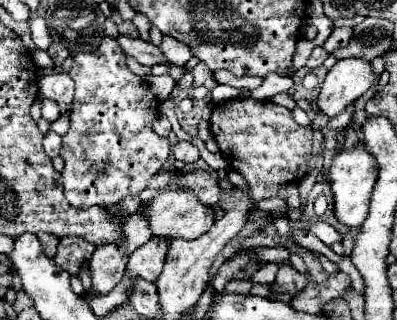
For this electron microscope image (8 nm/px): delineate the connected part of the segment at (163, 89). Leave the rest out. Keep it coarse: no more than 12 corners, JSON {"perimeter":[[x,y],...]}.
{"perimeter":[[169,75],[144,78],[158,99],[166,98],[175,85]]}

